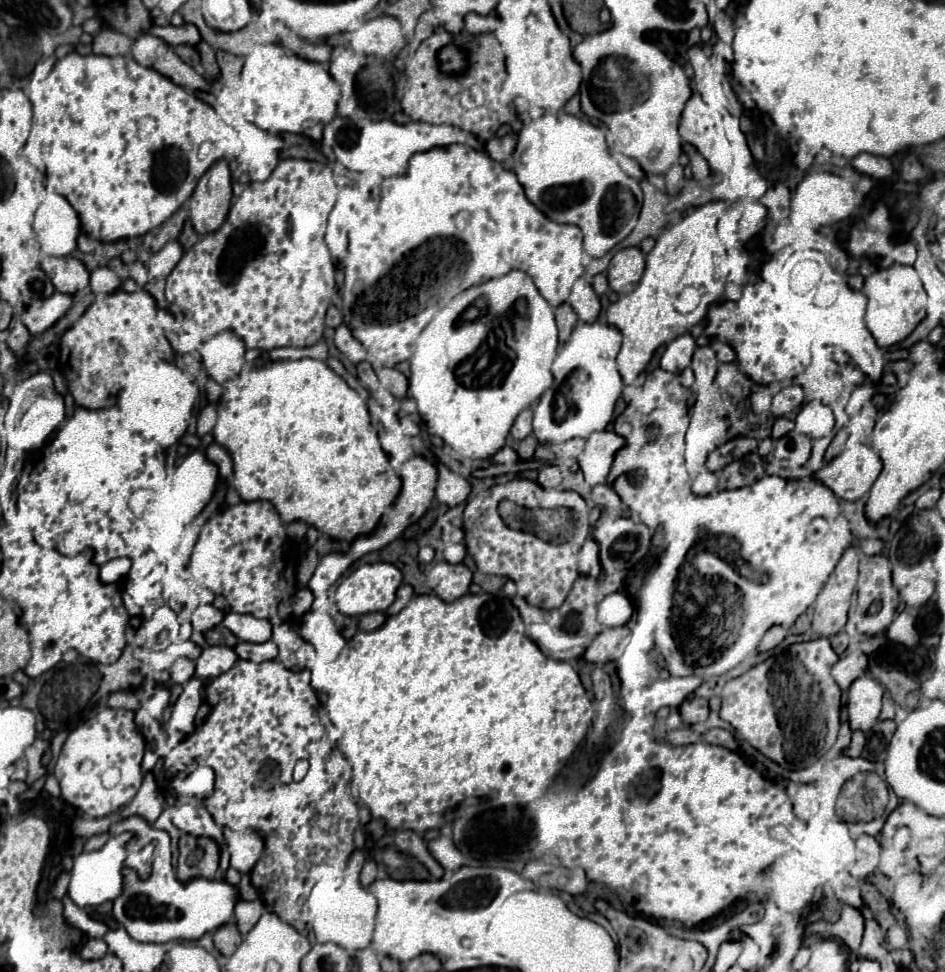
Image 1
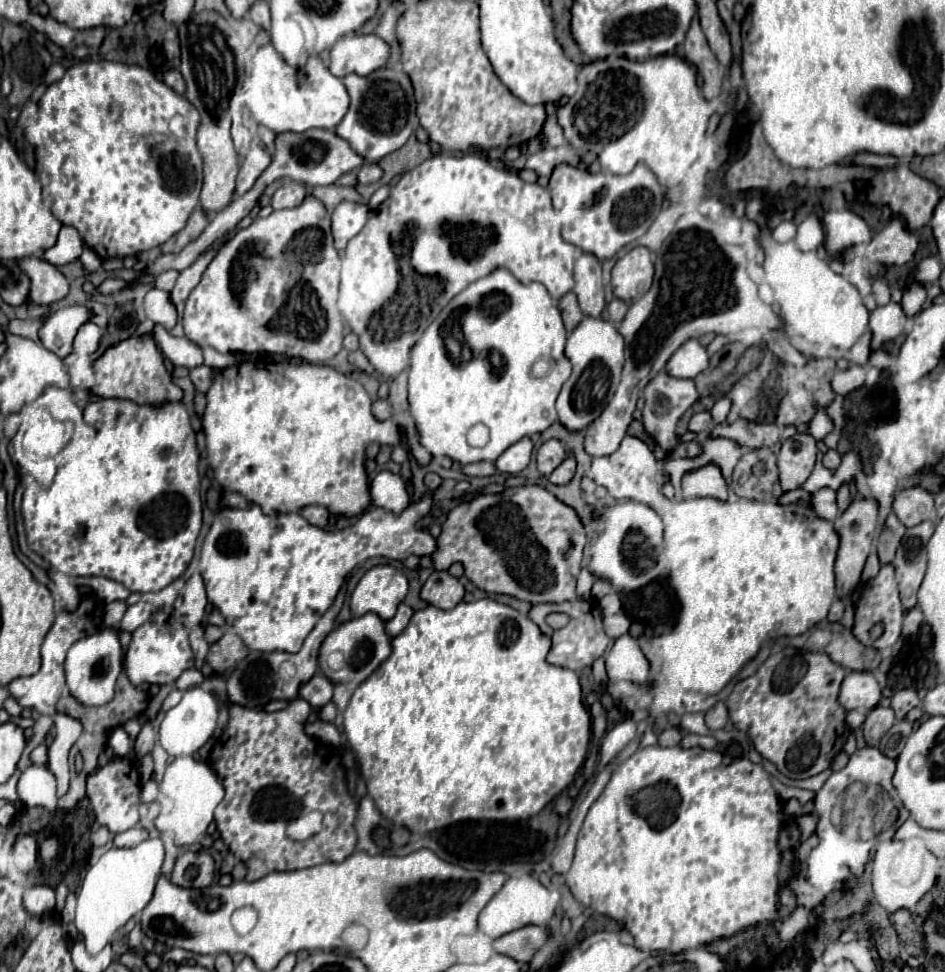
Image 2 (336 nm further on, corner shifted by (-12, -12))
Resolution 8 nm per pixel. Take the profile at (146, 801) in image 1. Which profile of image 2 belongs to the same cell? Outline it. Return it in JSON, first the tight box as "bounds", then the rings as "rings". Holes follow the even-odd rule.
{"bounds":[113,826,149,848],"rings":[[[135,826],[135,828],[127,830],[127,832],[117,834],[117,836],[113,838],[113,844],[115,844],[117,848],[131,848],[131,846],[137,846],[137,844],[139,844],[141,840],[145,840],[145,838],[149,838],[147,830],[141,828],[141,826]]]}

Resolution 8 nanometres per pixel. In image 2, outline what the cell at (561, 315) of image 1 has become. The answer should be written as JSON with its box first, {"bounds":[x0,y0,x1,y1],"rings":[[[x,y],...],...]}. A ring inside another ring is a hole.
{"bounds":[559,292,583,332],"rings":[[[567,292],[559,300],[559,310],[561,310],[561,316],[563,316],[567,332],[571,332],[583,320],[583,312],[581,312],[581,308],[577,304],[577,296],[573,292]]]}

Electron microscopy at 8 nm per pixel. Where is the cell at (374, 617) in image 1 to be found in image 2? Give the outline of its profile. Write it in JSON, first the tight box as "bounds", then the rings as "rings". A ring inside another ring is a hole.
{"bounds":[319,612,391,686],"rings":[[[369,612],[365,616],[359,616],[355,620],[347,620],[347,622],[339,624],[337,628],[333,628],[327,634],[327,638],[323,640],[323,644],[319,648],[319,668],[333,684],[359,686],[373,674],[373,670],[383,660],[389,658],[389,654],[391,654],[391,638],[385,632],[385,622],[377,614]],[[337,652],[343,656],[343,664],[339,668],[331,668],[329,656],[337,654]]]}

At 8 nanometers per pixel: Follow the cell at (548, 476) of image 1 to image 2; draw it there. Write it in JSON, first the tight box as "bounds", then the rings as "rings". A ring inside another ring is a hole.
{"bounds":[549,452,575,486],"rings":[[[569,452],[567,458],[549,474],[549,482],[561,486],[561,484],[567,484],[567,482],[573,478],[573,474],[575,474],[575,458],[573,458],[573,454]]]}

